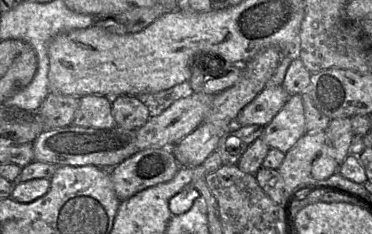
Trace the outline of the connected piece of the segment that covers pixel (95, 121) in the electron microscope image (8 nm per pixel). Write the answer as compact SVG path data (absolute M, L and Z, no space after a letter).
M101 95L79 97L80 104L72 125L97 129L117 126L112 114L111 99Z

